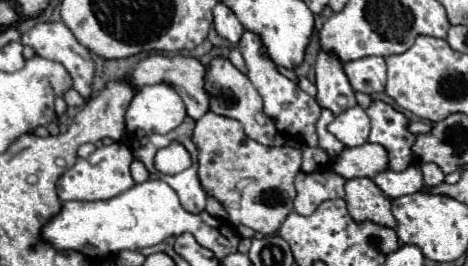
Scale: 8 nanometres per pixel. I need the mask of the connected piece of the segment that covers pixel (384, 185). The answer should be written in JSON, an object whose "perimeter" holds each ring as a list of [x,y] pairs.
{"perimeter":[[[411,163],[405,171],[383,171],[379,173],[379,177],[375,179],[377,187],[391,199],[397,199],[401,195],[409,195],[409,193],[417,193],[423,187],[423,177],[421,177],[421,169],[419,165]]]}

